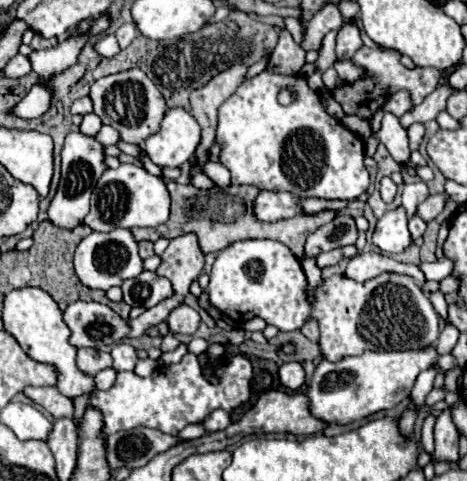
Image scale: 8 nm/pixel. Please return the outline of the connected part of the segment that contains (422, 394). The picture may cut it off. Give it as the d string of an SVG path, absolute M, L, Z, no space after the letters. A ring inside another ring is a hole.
M434 366L434 368L424 370L424 372L418 376L418 380L416 380L416 384L414 384L414 390L412 390L412 398L414 398L414 402L416 402L418 408L424 406L424 398L426 398L426 394L432 390L434 378L436 378L436 374L440 374L440 372L444 372L444 370L442 370L440 366Z

